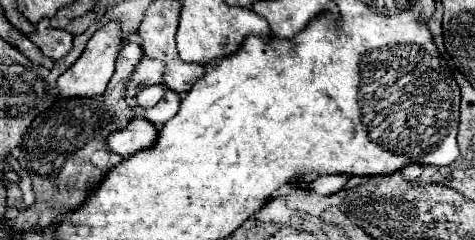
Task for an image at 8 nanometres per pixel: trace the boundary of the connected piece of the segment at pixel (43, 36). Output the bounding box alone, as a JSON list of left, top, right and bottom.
[29,17,73,59]

